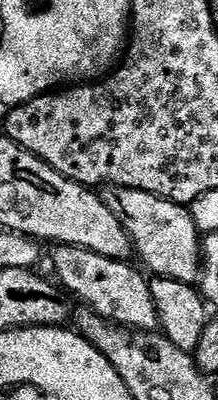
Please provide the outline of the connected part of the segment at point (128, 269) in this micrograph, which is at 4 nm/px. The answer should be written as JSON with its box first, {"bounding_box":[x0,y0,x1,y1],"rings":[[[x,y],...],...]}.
{"bounding_box":[51,244,160,332],"rings":[[[57,244],[51,250],[52,264],[56,267],[55,279],[69,297],[77,301],[80,299],[79,303],[83,307],[91,308],[121,328],[137,332],[154,332],[159,329],[160,319],[154,306],[152,285],[149,277],[135,263],[106,258],[102,254],[94,254],[94,250],[75,248],[72,244]]]}

